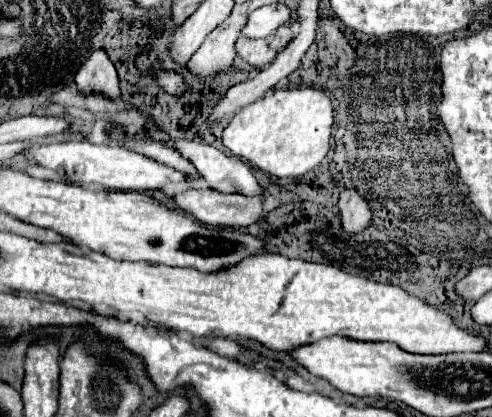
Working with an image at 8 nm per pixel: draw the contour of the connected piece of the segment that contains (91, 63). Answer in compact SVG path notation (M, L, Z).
M104 50L92 52L76 70L74 74L76 86L82 92L104 92L104 96L120 98L118 90L118 74L114 64L110 62Z

